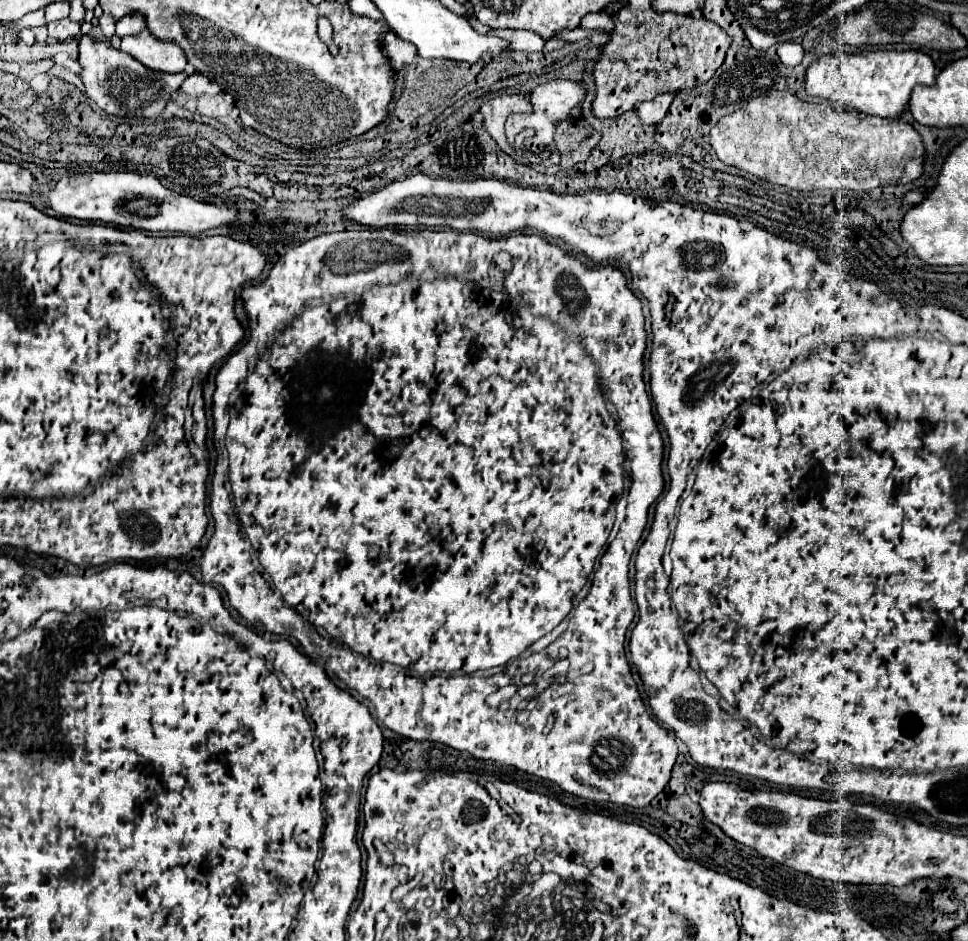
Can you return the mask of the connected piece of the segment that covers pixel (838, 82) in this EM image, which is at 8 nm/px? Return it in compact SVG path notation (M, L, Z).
M870 51L850 55L822 55L806 69L804 89L808 95L842 103L866 115L896 119L908 99L914 85L934 85L936 81L934 61L920 51Z

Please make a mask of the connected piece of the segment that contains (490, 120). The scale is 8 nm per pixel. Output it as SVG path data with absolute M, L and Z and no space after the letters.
M498 95L480 107L486 131L498 143L498 147L508 155L512 155L512 147L508 145L504 135L504 121L510 113L530 113L530 111L532 105L526 95Z

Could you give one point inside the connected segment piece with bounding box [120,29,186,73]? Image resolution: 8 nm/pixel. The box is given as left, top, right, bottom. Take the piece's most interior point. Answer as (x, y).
(155, 54)

